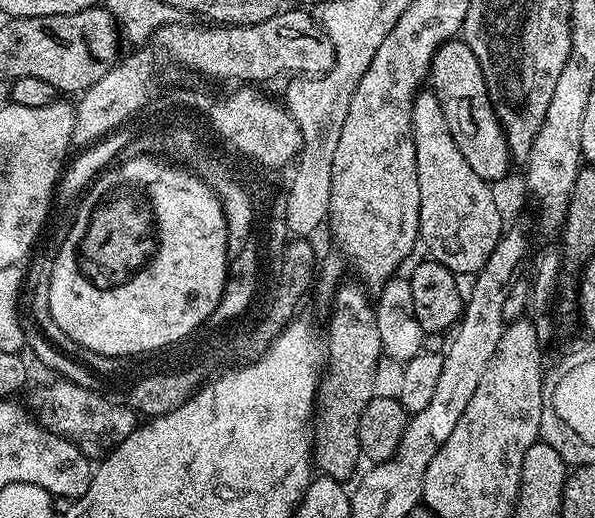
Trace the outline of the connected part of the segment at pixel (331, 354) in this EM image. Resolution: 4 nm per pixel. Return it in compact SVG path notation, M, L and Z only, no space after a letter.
M342 281L331 295L333 311L329 314L329 342L327 338L327 365L323 370L321 385L317 388L315 407L315 425L313 431L313 465L326 478L346 480L353 474L357 461L363 455L359 444L359 416L363 408L375 397L373 385L377 382L377 361L382 361L381 341L377 311L371 298L368 298L366 287L360 281Z

